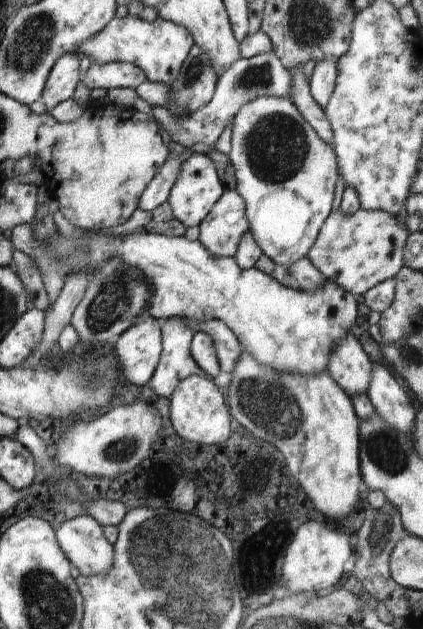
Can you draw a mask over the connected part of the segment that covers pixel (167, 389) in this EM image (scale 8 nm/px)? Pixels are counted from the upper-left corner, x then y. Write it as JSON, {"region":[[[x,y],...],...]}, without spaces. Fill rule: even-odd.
{"region":[[[170,318],[162,324],[162,353],[155,372],[147,384],[157,396],[165,396],[169,399],[179,382],[188,376],[199,375],[208,379],[211,378],[198,367],[192,357],[191,343],[193,335],[194,331],[191,330],[191,326],[184,319]]]}

